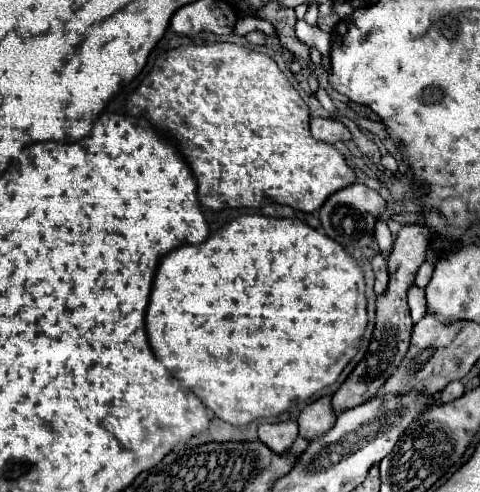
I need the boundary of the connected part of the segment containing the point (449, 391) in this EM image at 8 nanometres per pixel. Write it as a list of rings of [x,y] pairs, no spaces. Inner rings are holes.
[[[452,381],[444,387],[444,391],[440,393],[440,401],[442,403],[450,403],[454,399],[458,399],[460,395],[464,395],[464,385],[460,381]]]

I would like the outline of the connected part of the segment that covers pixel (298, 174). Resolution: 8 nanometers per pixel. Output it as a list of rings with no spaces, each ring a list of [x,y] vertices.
[[[212,43],[212,45],[182,45],[178,49],[163,51],[155,48],[150,55],[154,53],[155,60],[148,73],[148,79],[144,77],[144,81],[140,83],[140,87],[128,97],[126,105],[132,109],[138,109],[140,113],[146,113],[146,117],[152,121],[154,127],[160,127],[160,131],[164,131],[168,137],[172,137],[180,149],[180,153],[184,155],[188,167],[192,169],[192,175],[196,179],[198,185],[198,201],[210,209],[224,209],[224,207],[264,207],[268,203],[280,203],[280,205],[288,205],[292,209],[304,211],[304,213],[316,213],[320,205],[324,205],[324,201],[334,195],[336,191],[352,185],[358,181],[356,173],[350,169],[350,165],[346,163],[344,155],[334,147],[328,145],[324,141],[318,141],[312,137],[310,129],[308,129],[308,121],[310,121],[310,111],[308,105],[304,103],[304,99],[298,95],[298,91],[290,85],[288,77],[280,71],[280,67],[276,65],[276,61],[272,57],[268,57],[266,53],[236,45],[236,43]]]

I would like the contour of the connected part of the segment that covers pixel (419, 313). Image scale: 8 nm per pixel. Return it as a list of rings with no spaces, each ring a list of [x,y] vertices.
[[[412,287],[408,291],[408,305],[410,305],[410,313],[412,313],[412,321],[420,321],[426,313],[426,297],[424,291],[418,287]]]

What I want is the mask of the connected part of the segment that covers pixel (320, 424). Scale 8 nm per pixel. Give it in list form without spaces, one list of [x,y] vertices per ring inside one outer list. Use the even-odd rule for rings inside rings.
[[[322,397],[306,405],[298,417],[298,435],[304,439],[314,439],[318,433],[324,435],[336,421],[336,413],[330,407],[330,397]]]

